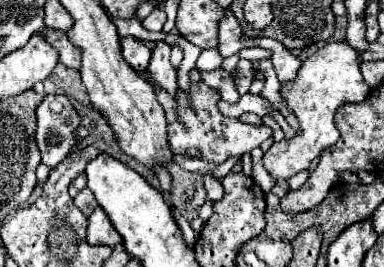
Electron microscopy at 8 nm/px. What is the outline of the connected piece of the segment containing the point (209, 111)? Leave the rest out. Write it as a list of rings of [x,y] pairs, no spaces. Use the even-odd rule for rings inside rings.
[[[204,81],[192,83],[192,93],[188,97],[182,91],[178,91],[178,97],[170,97],[166,91],[160,91],[160,89],[156,91],[156,95],[160,105],[166,111],[168,145],[172,153],[186,155],[186,149],[194,147],[202,151],[202,159],[220,165],[228,157],[242,157],[244,153],[250,153],[254,147],[260,147],[268,137],[272,137],[272,129],[266,125],[254,127],[254,125],[224,117],[216,107],[216,103],[220,101],[218,91],[204,85]],[[190,101],[194,107],[190,107]]]

